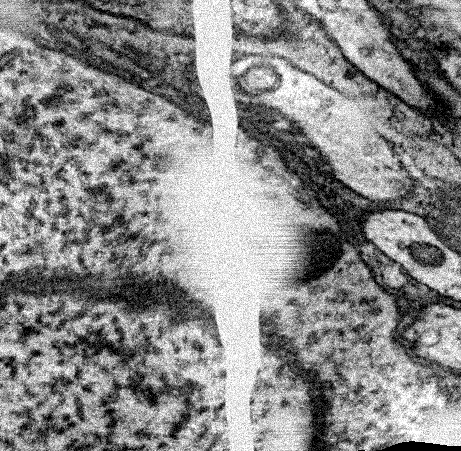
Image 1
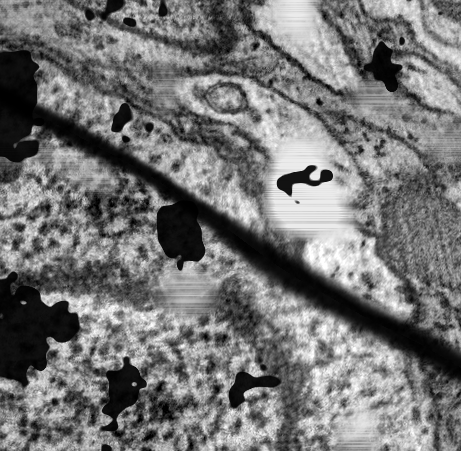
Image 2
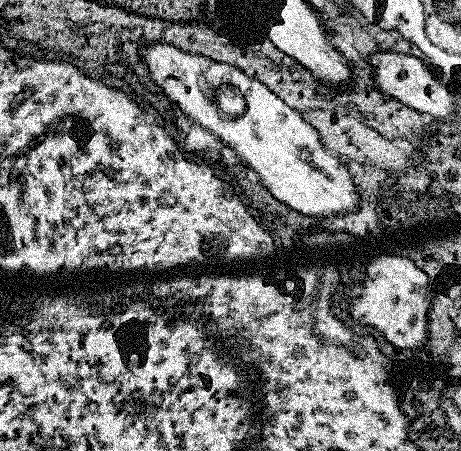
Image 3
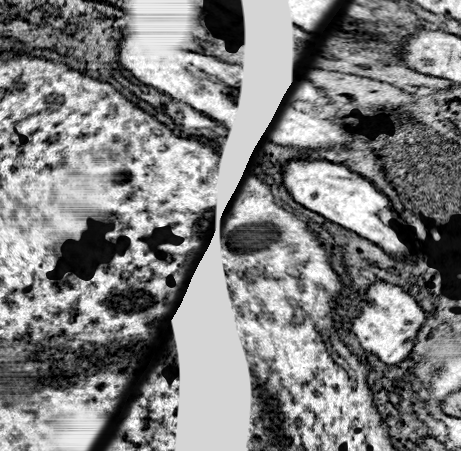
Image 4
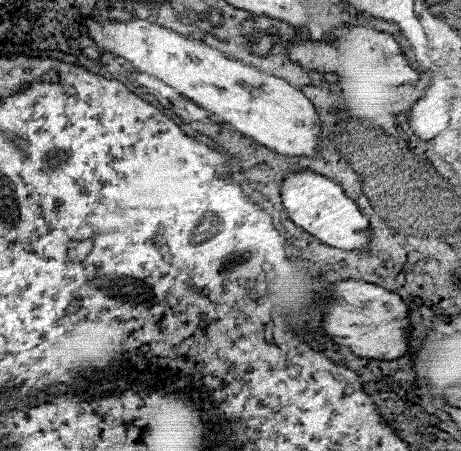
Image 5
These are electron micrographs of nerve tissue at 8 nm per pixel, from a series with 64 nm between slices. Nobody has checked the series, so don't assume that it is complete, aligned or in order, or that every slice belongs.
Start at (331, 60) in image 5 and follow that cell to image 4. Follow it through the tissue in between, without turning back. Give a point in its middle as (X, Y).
(436, 54)

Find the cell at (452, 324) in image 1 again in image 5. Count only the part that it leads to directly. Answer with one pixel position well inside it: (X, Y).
(373, 321)

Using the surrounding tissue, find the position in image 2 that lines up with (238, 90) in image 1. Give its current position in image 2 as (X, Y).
(210, 108)

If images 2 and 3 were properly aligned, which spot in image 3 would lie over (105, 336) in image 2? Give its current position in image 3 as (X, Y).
(99, 324)

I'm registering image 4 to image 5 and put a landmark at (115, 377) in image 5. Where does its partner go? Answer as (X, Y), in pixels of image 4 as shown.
(116, 382)

